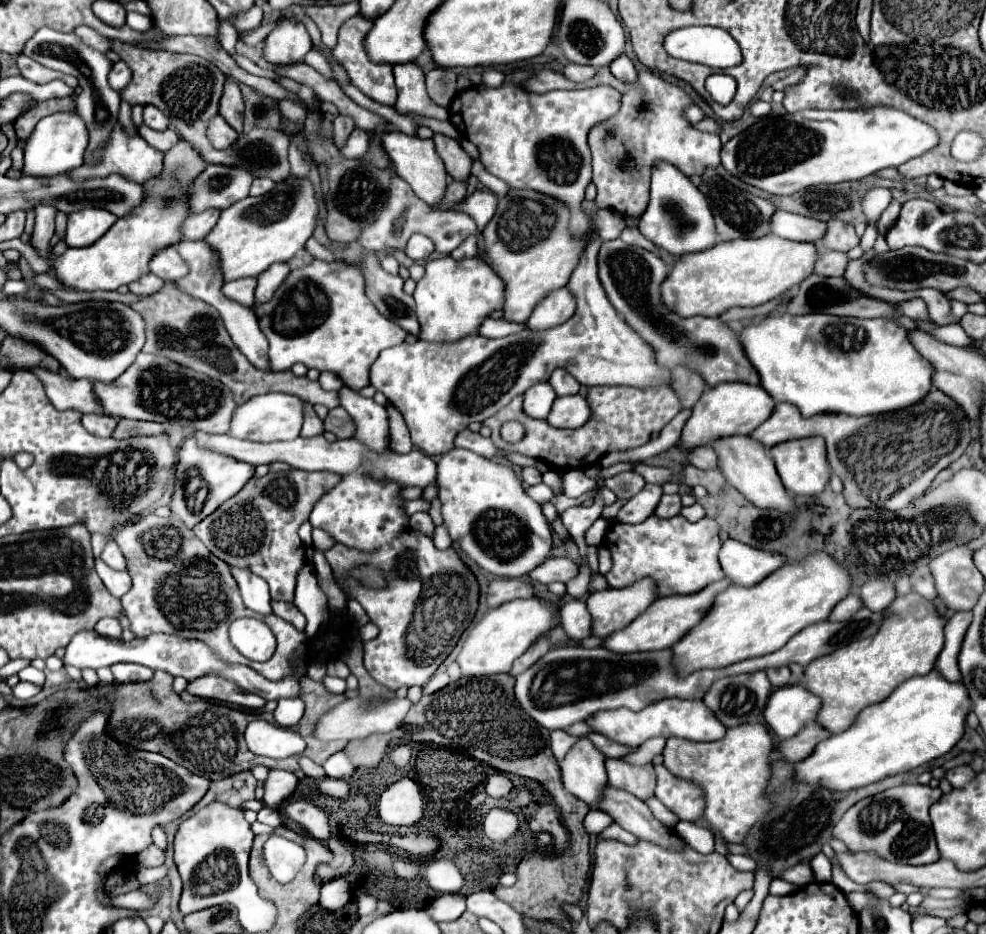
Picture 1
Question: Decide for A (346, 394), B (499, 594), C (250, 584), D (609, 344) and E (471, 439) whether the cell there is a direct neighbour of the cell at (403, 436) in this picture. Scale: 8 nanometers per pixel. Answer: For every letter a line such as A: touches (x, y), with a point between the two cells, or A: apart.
A: touches (388, 426)
B: apart
C: apart
D: touches (404, 421)
E: apart

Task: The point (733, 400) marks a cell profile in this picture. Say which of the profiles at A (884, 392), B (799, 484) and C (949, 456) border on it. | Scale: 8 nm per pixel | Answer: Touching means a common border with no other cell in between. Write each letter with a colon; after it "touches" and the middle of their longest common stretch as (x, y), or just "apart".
A: touches (768, 393)
B: apart
C: touches (764, 420)

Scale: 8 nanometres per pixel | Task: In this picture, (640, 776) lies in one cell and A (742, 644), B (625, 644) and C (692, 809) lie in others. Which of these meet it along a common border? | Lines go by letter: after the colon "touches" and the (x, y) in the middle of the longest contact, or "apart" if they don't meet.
A: apart
B: apart
C: touches (656, 779)

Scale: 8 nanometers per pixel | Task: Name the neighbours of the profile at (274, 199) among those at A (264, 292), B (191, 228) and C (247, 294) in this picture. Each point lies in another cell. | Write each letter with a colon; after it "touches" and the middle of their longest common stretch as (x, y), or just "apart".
A: touches (272, 264)
B: touches (214, 226)
C: touches (240, 278)

